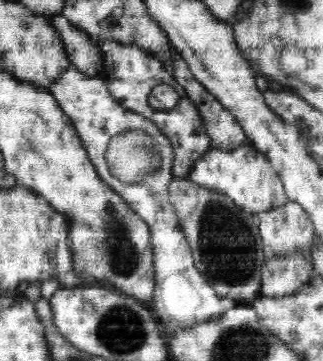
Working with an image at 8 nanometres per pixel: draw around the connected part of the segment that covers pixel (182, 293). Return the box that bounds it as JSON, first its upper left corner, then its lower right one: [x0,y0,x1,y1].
[48,66,235,326]

